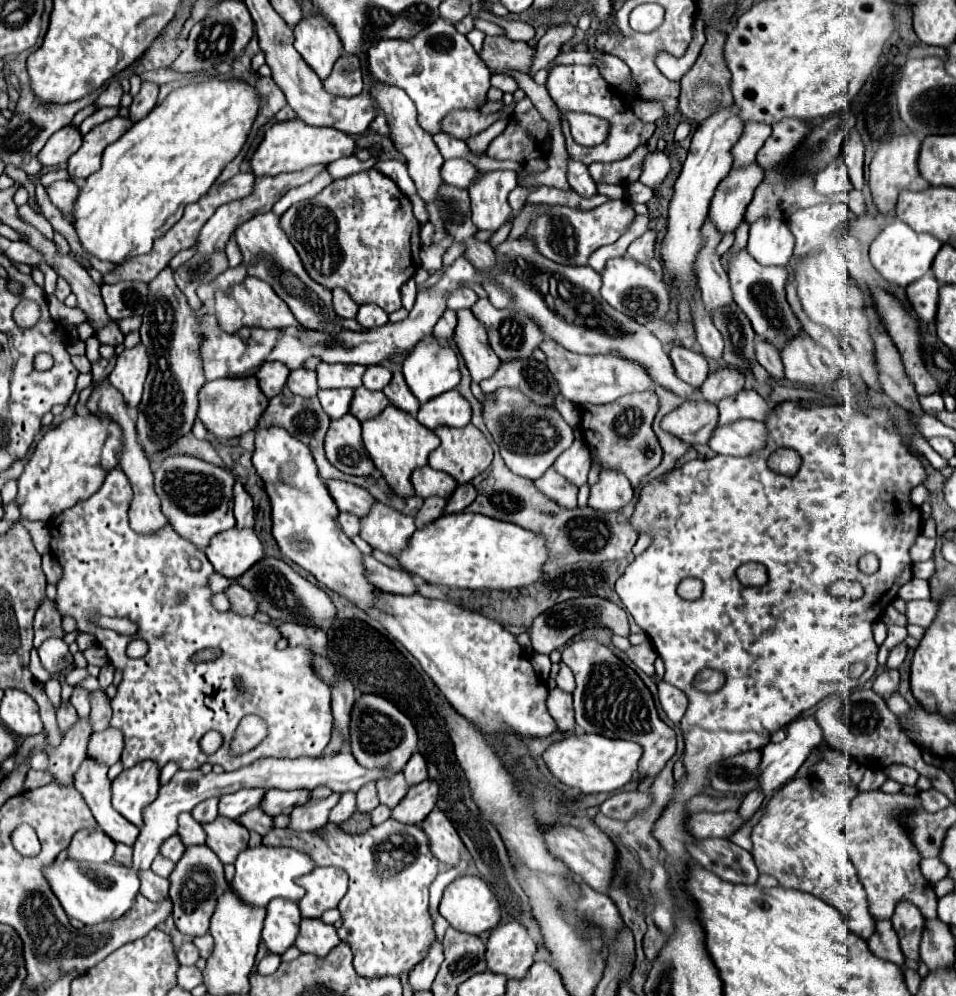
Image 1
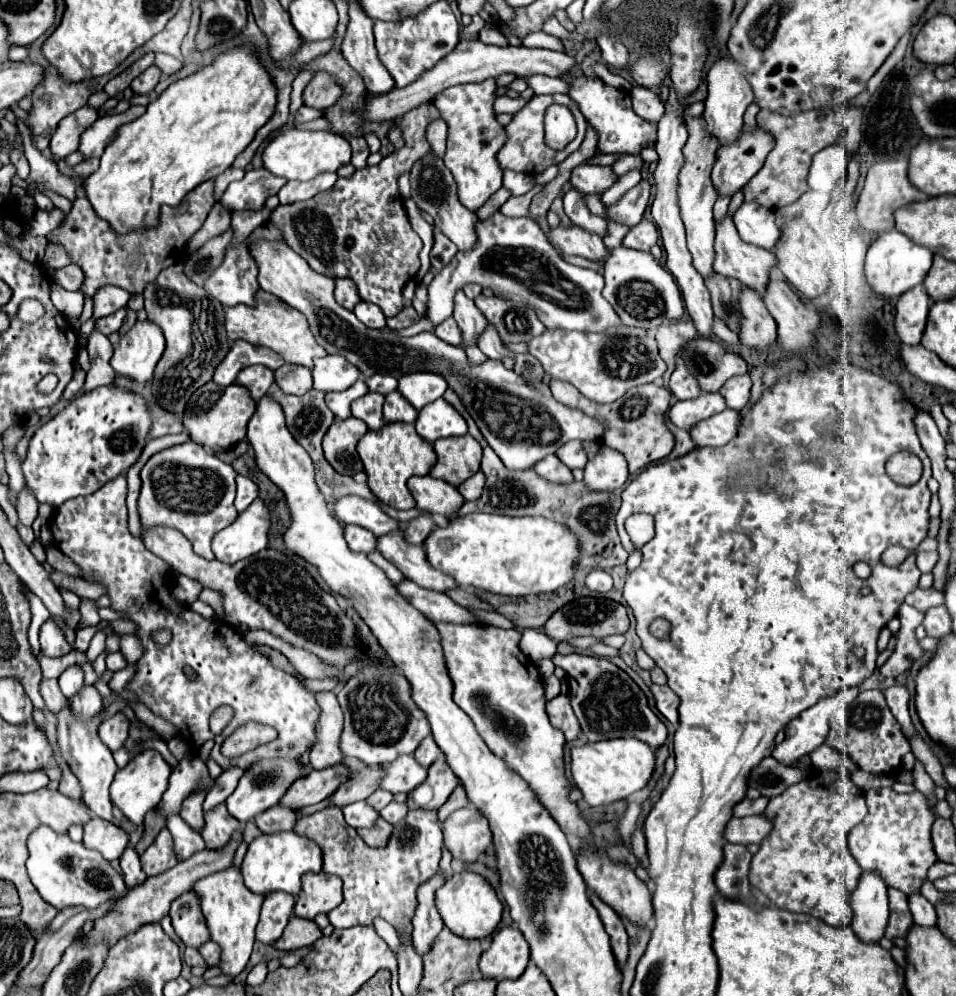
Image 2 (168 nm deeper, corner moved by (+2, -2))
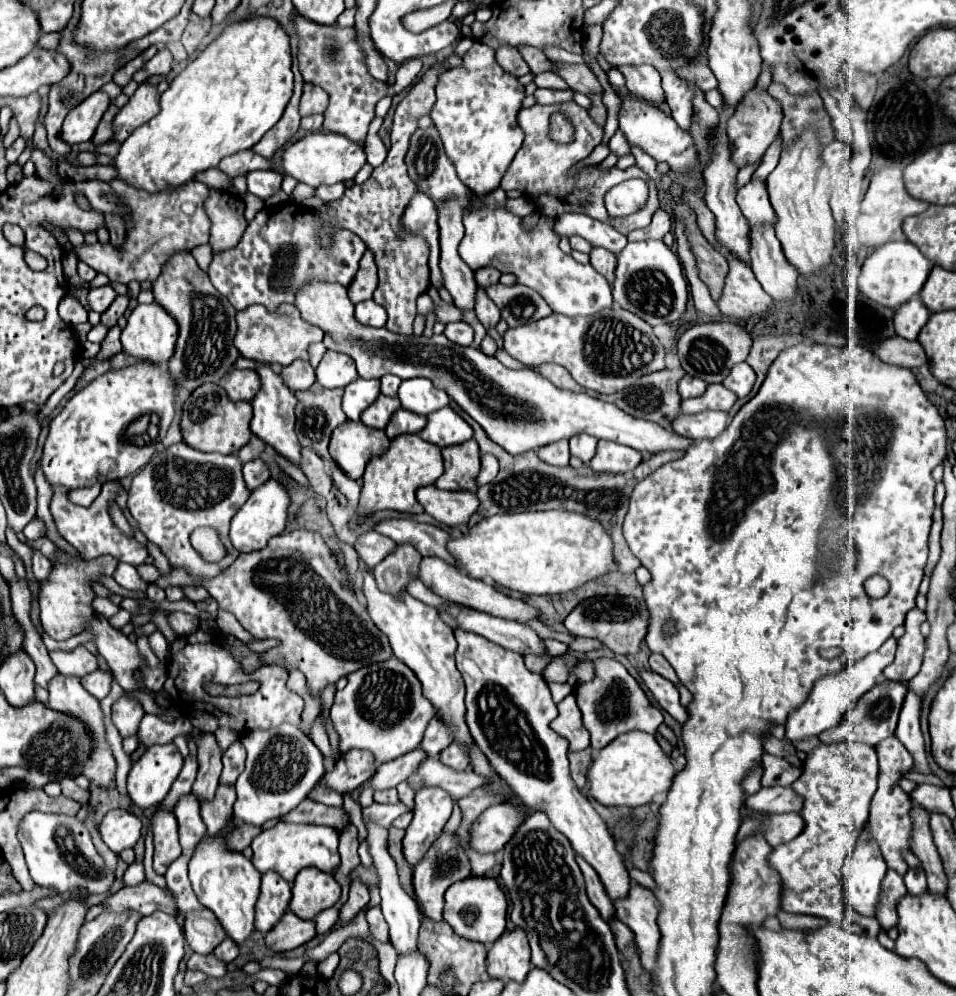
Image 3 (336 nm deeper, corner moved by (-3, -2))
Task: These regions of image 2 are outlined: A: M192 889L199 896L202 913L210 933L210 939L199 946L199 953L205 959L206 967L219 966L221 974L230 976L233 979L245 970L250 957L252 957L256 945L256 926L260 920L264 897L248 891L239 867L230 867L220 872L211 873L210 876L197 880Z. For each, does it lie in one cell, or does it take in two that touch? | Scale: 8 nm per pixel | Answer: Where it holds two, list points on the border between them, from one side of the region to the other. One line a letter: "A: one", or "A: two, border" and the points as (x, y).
A: two, border (210, 938), (219, 947), (218, 965)

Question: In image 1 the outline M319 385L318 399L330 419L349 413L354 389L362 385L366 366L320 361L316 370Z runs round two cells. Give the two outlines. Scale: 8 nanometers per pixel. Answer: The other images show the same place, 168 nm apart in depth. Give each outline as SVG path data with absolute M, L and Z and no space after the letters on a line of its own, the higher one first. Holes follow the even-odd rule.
M320 361L314 371L320 389L356 389L362 385L366 366Z
M319 389L318 399L330 419L339 419L349 413L354 389Z

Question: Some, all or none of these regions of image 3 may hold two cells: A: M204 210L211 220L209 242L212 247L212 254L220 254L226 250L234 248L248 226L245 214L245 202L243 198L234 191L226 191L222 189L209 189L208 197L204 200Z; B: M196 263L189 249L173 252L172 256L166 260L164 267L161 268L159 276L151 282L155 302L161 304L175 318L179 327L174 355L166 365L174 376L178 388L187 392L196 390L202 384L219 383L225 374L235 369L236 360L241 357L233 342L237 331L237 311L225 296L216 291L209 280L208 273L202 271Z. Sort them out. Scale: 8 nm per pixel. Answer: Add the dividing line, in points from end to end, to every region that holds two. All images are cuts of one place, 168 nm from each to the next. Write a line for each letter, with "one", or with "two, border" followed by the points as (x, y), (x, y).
A: one
B: one

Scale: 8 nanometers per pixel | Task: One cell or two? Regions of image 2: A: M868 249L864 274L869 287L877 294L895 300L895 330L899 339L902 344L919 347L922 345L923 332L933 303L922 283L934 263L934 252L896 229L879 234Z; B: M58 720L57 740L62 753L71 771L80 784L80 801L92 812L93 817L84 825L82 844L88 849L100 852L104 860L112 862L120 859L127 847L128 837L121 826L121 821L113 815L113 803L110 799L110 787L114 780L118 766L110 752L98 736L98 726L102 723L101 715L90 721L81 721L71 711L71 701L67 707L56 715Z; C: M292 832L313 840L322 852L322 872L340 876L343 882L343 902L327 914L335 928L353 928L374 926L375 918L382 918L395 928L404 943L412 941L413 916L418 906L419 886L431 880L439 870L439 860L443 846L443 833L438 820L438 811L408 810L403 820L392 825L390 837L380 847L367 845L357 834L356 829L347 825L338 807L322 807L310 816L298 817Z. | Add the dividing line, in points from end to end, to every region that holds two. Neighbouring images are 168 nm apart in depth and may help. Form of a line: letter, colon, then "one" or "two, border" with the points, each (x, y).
A: two, border (921, 284), (919, 283), (907, 289), (895, 300)
B: two, border (93, 816), (98, 816), (119, 827)
C: one

